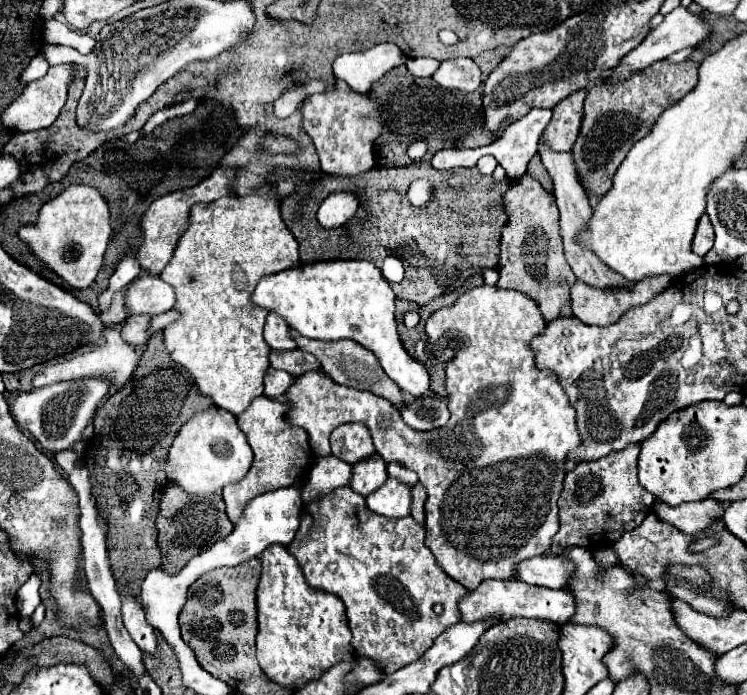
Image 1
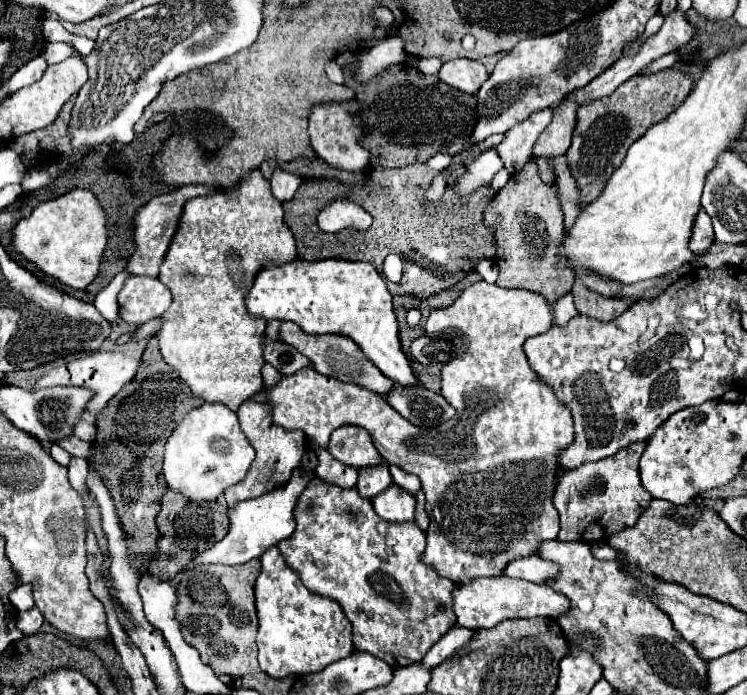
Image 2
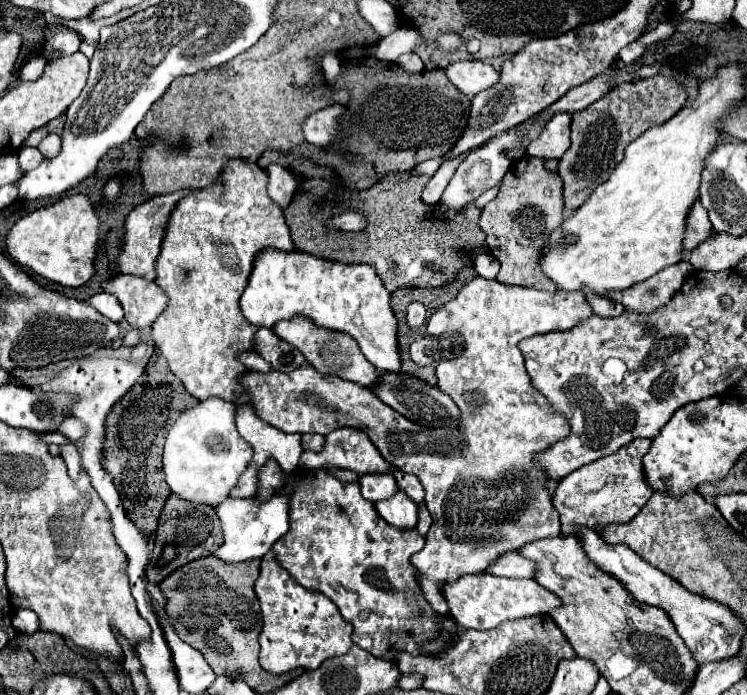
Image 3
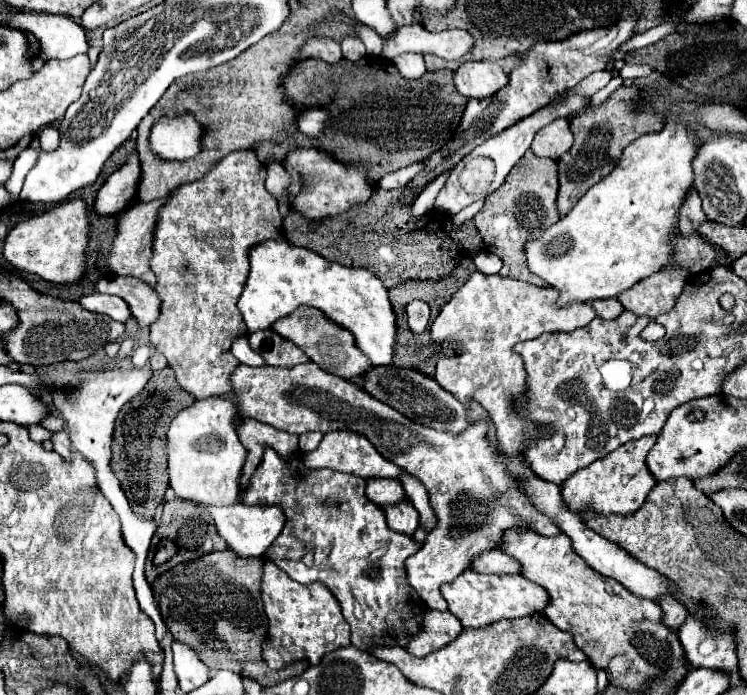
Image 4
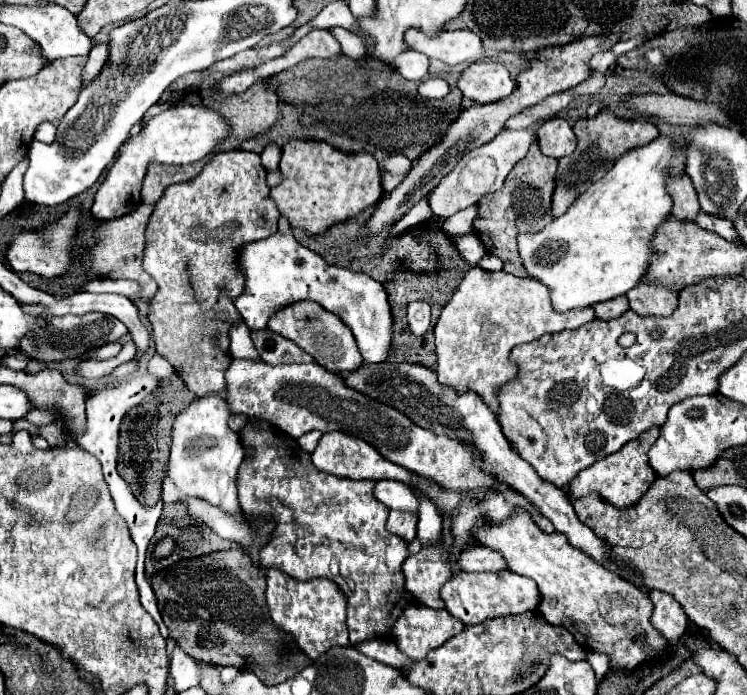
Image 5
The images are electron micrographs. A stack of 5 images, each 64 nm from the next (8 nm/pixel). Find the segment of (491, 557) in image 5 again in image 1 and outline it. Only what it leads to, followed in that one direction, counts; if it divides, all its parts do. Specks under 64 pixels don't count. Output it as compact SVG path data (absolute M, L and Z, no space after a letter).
M536 556L516 564L516 578L528 584L546 586L546 588L564 588L568 578L574 574L570 560L562 556Z

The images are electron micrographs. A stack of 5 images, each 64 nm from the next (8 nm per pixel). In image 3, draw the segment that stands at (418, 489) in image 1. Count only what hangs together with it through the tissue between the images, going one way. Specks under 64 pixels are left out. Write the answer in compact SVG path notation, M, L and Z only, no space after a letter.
M420 506L420 508L418 508L418 526L416 526L416 530L424 536L424 534L428 532L430 524L432 524L432 518L430 518L430 514L428 514L426 506Z

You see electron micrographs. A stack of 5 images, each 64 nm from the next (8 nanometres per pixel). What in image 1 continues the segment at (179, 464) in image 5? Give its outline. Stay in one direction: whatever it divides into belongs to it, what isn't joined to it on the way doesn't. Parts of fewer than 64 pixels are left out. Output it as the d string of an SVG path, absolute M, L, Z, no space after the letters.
M210 406L204 412L196 412L196 416L192 416L192 420L180 428L180 434L176 434L176 440L168 452L166 476L172 484L178 484L192 496L210 496L220 492L226 484L240 482L250 464L252 448L246 442L244 432L240 432L236 416L224 408Z

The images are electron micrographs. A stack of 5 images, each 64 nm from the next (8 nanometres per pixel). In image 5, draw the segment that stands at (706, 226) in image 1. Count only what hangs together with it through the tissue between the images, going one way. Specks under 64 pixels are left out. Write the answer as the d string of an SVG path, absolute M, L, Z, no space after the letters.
M684 172L678 176L668 174L668 194L672 196L672 202L674 202L672 216L676 216L678 220L696 218L696 214L700 212L700 204L692 188L692 180Z

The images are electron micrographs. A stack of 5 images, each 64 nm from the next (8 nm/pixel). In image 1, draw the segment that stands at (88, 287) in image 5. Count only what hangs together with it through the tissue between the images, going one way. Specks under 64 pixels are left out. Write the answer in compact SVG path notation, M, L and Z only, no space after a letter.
M140 276L132 280L130 288L126 290L124 308L128 316L156 316L168 312L176 302L174 290L170 284L160 280L160 276Z

